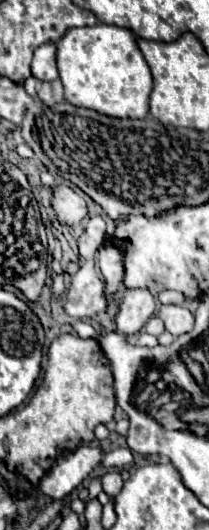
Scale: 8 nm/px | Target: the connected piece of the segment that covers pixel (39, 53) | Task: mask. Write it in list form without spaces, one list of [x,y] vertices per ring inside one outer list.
[[[44,44],[44,46],[40,46],[34,52],[34,58],[32,58],[32,76],[36,80],[52,82],[52,80],[58,78],[58,68],[56,68],[54,52],[56,52],[54,44]]]

